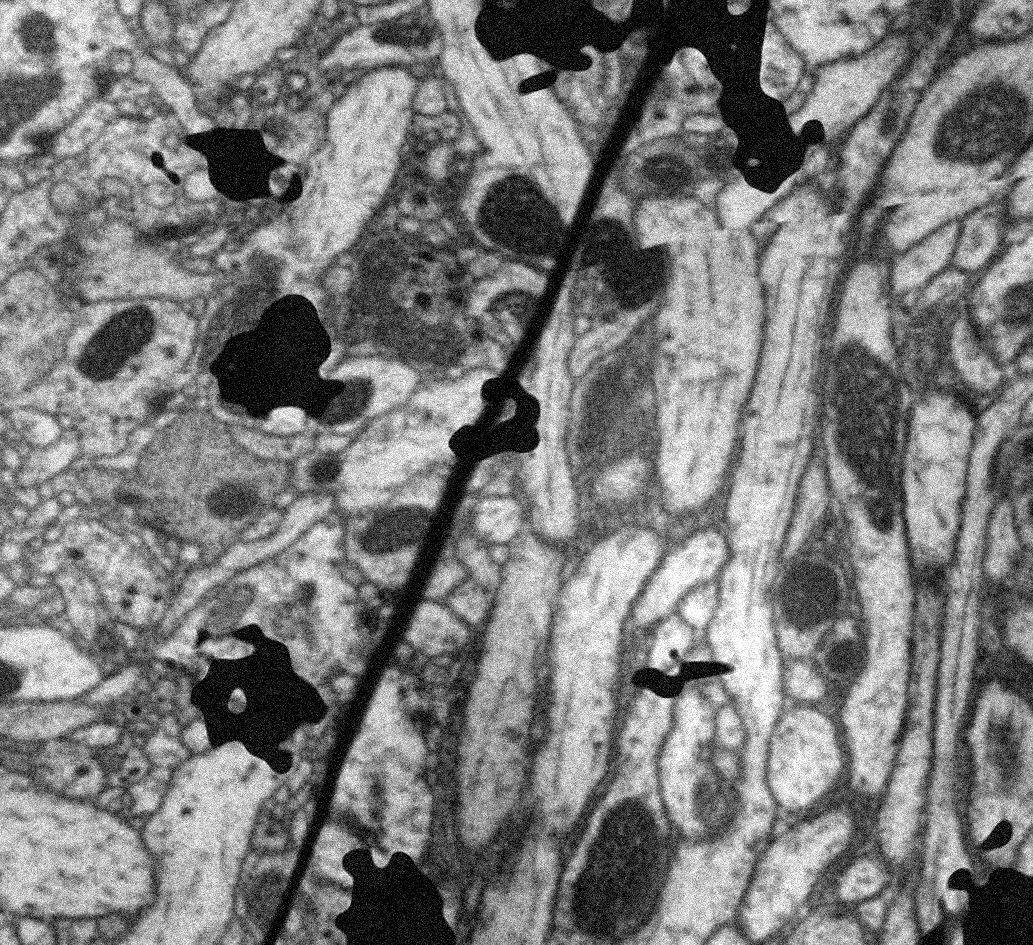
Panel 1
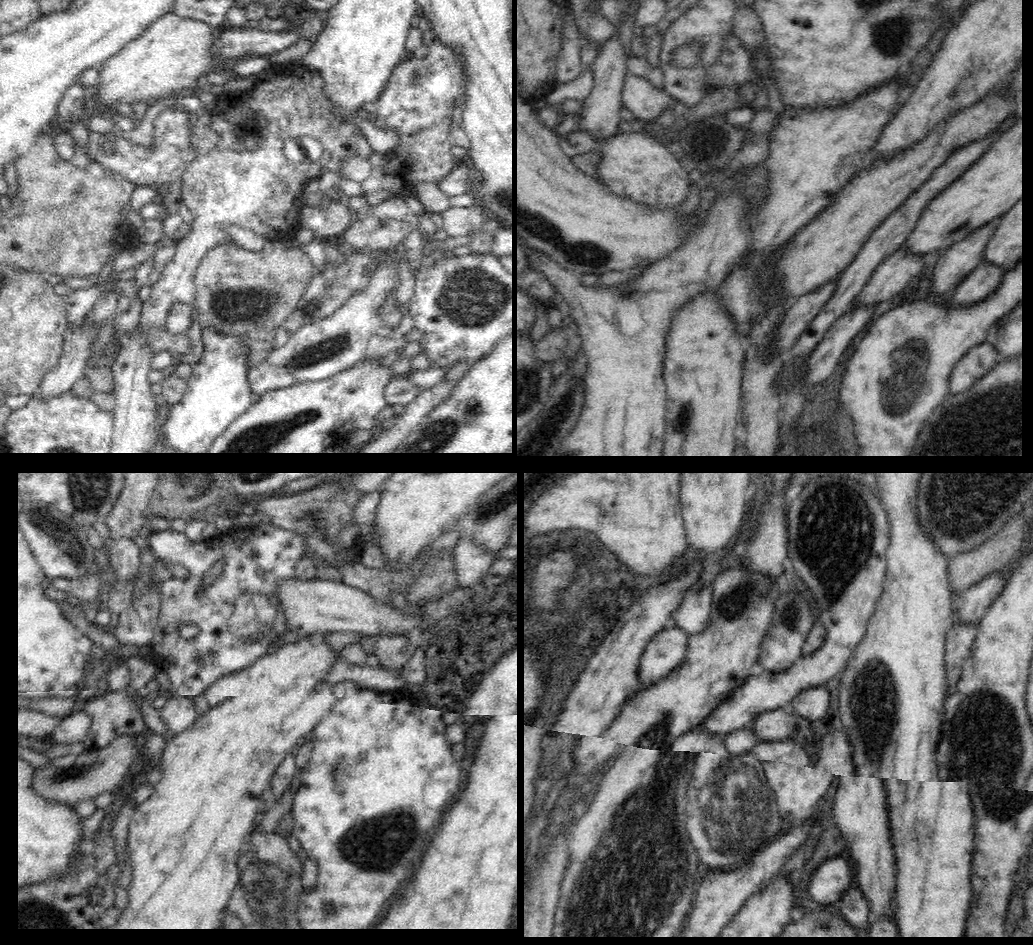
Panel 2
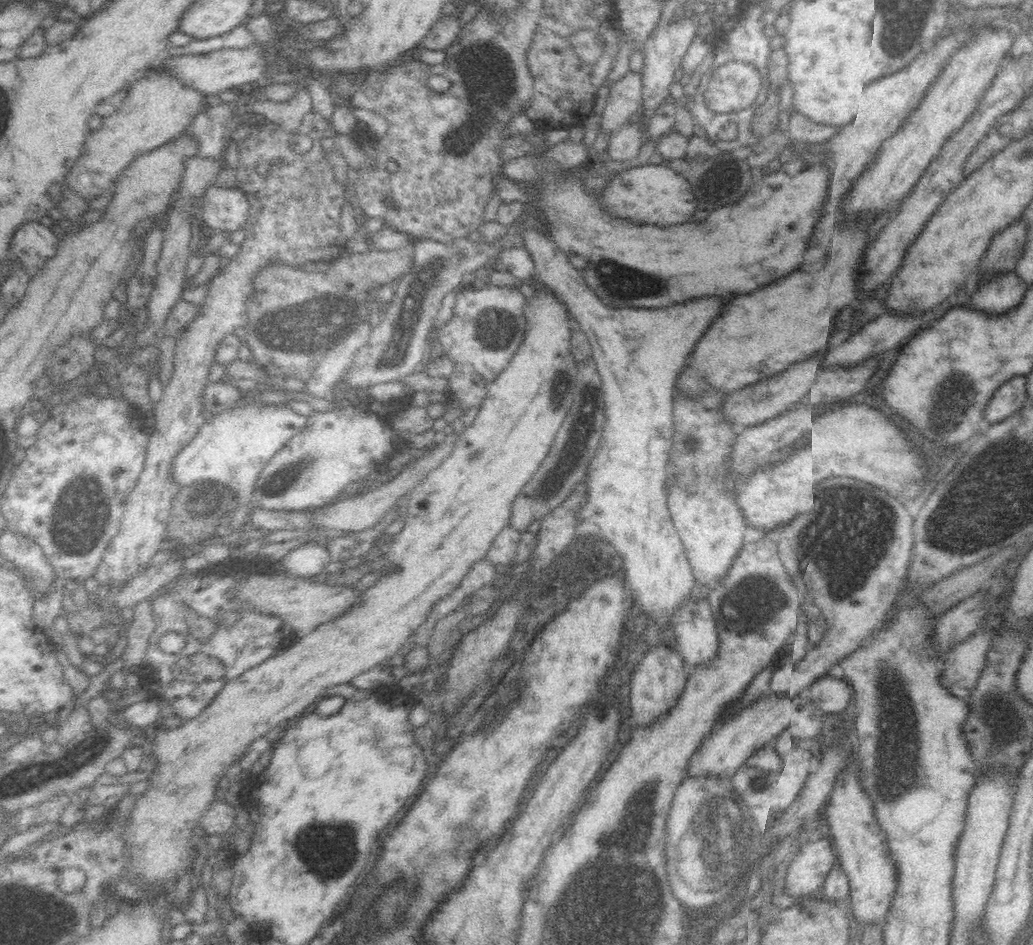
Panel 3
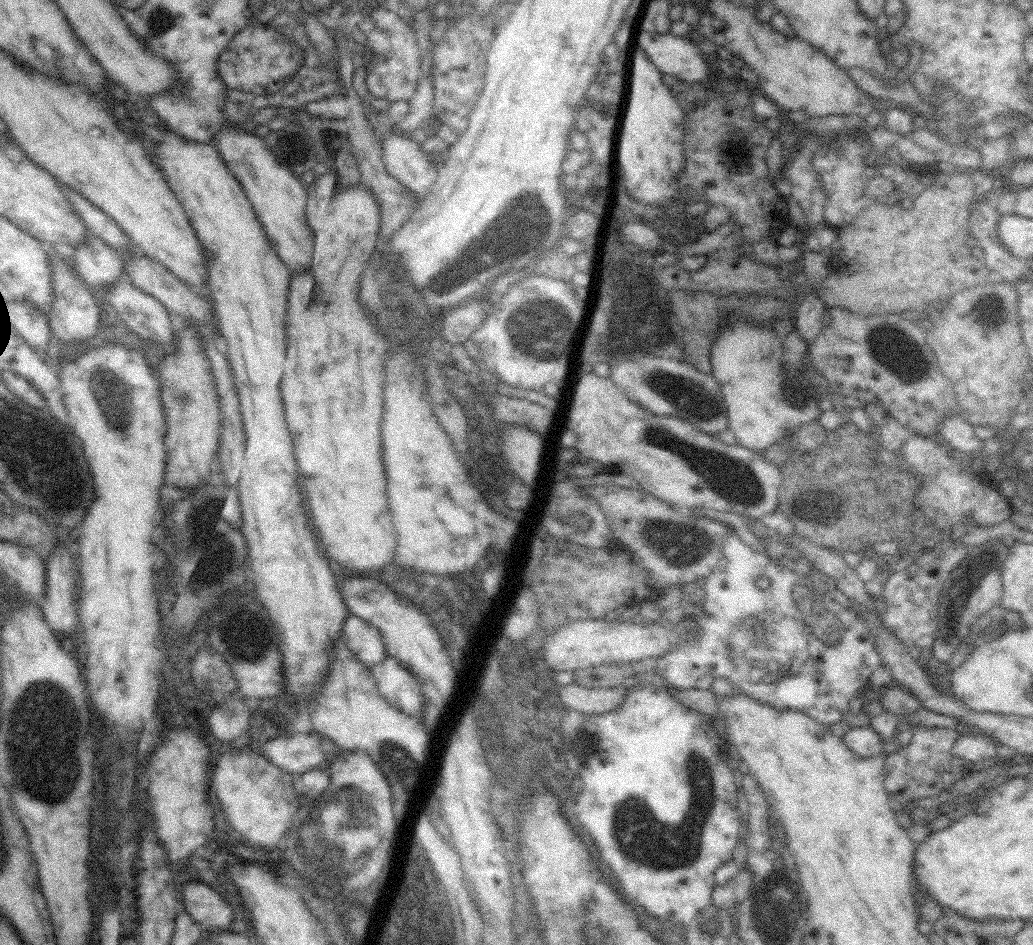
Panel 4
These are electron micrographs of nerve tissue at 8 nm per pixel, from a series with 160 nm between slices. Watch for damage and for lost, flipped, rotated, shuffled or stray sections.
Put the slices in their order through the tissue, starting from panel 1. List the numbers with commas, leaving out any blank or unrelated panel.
1, 4, 2, 3

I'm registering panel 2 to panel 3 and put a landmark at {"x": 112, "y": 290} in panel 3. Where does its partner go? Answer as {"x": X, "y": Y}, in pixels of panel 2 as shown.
{"x": 73, "y": 269}

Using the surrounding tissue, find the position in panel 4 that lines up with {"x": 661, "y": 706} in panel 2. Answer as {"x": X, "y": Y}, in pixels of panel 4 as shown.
{"x": 402, "y": 746}

